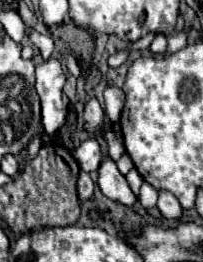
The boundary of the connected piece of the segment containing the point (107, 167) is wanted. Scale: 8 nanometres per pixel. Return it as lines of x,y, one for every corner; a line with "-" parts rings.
105,159
101,163
97,185
105,197
109,197
109,199
113,199
125,207
133,207
137,203
137,197
129,189
129,183
125,181
125,177
119,173
117,165
111,159

